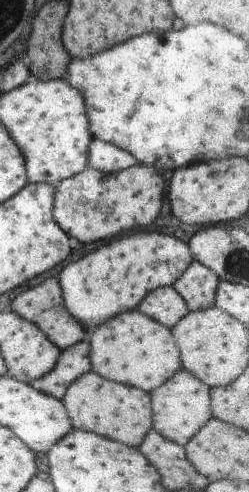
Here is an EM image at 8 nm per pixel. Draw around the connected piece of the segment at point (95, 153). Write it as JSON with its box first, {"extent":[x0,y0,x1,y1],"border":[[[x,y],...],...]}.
{"extent":[88,139,136,173],"border":[[[92,139],[88,145],[88,166],[106,173],[116,173],[136,165],[136,159],[118,147]]]}

